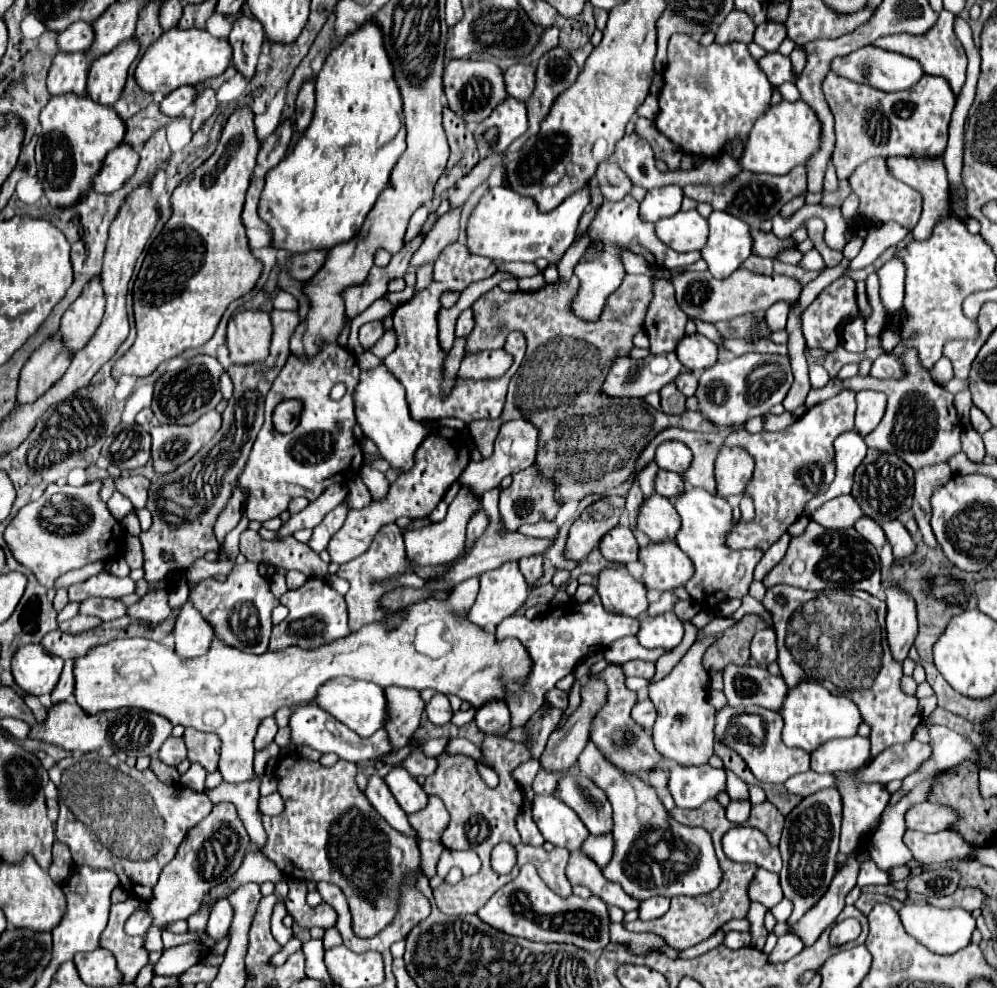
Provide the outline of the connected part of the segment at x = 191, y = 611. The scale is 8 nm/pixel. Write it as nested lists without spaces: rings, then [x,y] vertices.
[[[186,602],[178,614],[178,622],[174,628],[176,654],[188,658],[206,654],[212,634],[214,630],[208,620],[192,606],[192,602]]]

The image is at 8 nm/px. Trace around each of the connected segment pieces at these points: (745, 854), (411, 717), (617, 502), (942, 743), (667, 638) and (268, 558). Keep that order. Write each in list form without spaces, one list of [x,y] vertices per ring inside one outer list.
[[[734,826],[722,838],[724,854],[734,862],[754,862],[770,872],[780,872],[780,850],[770,846],[766,836],[756,828]]]
[[[384,688],[384,694],[388,698],[388,722],[384,722],[384,728],[398,750],[406,746],[416,732],[424,710],[424,700],[418,690],[408,688]]]
[[[608,496],[592,506],[588,506],[580,518],[572,524],[564,548],[564,558],[580,562],[584,560],[600,542],[600,538],[620,524],[620,514],[624,512],[624,498]]]
[[[921,723],[929,732],[930,746],[932,746],[932,762],[928,762],[918,774],[912,774],[904,780],[904,788],[896,794],[892,794],[890,804],[896,804],[904,794],[908,794],[916,784],[922,782],[922,778],[926,778],[928,774],[932,774],[936,768],[952,768],[958,766],[962,762],[970,762],[980,758],[978,754],[978,746],[974,746],[968,738],[964,738],[962,734],[956,734],[949,728],[940,725],[927,725]]]
[[[664,612],[658,616],[640,616],[638,640],[646,648],[666,648],[674,650],[684,636],[680,618],[674,612]]]
[[[244,530],[240,534],[240,554],[244,554],[252,562],[264,562],[272,566],[282,566],[286,570],[300,570],[308,578],[328,580],[328,564],[312,552],[306,544],[296,538],[284,538],[280,542],[262,540],[258,532]]]

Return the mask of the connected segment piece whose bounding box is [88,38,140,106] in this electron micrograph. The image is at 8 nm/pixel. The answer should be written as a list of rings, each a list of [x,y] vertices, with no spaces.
[[[130,38],[112,52],[96,58],[88,72],[88,96],[104,106],[112,106],[124,90],[128,68],[138,56],[138,50],[140,42]]]

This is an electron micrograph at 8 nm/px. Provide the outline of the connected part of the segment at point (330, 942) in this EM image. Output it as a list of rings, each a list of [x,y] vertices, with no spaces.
[[[332,926],[324,934],[324,948],[332,948],[332,946],[338,946],[338,944],[342,944],[342,936],[340,936],[338,928]]]

